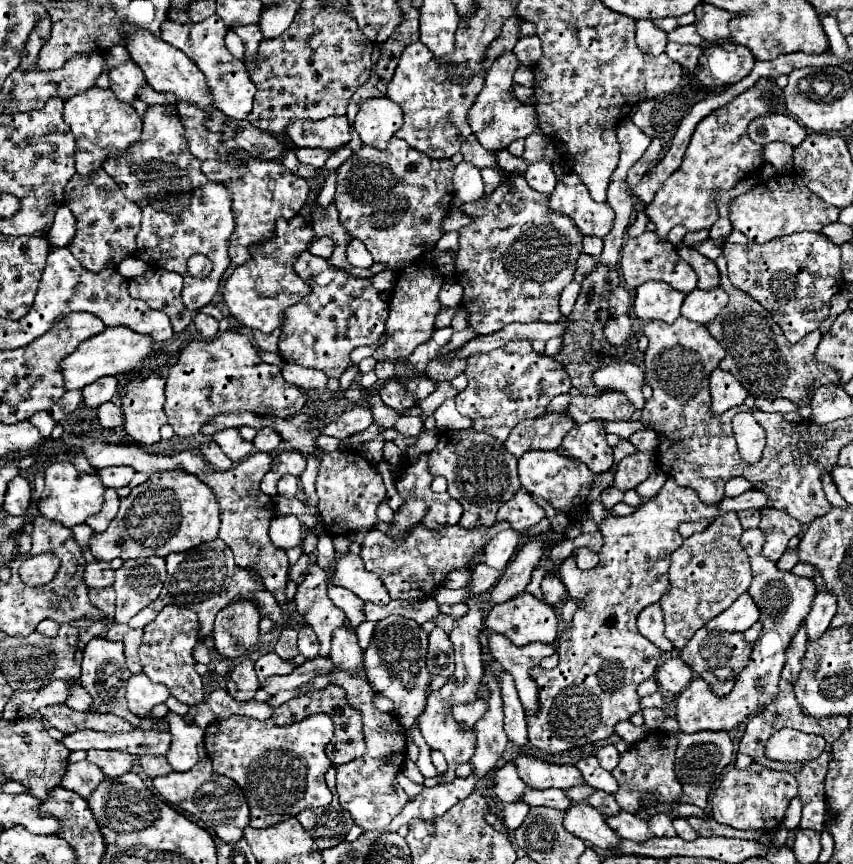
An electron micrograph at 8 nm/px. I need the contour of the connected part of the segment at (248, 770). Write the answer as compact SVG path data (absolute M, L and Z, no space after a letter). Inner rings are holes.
M324 713L308 715L308 719L302 719L300 723L292 723L288 727L278 727L270 719L258 721L254 717L232 715L228 719L216 719L214 723L208 725L204 745L206 745L214 771L226 777L232 777L244 791L248 807L250 807L250 825L262 829L282 819L294 817L302 809L316 809L332 801L332 793L324 781L324 773L332 765L324 753L324 747L332 739L332 733L334 733L332 719Z

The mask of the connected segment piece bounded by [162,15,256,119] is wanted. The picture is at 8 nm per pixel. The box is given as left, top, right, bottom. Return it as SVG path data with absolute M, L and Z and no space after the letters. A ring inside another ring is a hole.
M216 15L208 17L202 23L188 23L188 25L180 25L180 23L174 23L174 21L164 21L162 23L162 39L166 43L170 43L172 47L180 49L182 53L186 53L198 65L198 69L206 75L208 87L214 93L216 109L220 109L224 115L228 115L232 119L246 119L246 115L252 109L252 99L254 99L256 87L254 87L254 83L250 79L250 73L246 71L244 63L240 59L236 59L226 49L226 45L224 45L226 29L222 31L220 25L222 23ZM182 31L186 33L184 37L182 37Z

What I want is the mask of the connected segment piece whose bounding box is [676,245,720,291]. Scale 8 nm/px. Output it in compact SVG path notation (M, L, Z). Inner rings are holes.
M678 245L676 251L696 271L696 275L698 275L698 289L710 291L710 289L716 289L720 285L720 273L718 273L718 267L714 265L714 261L706 259L704 255L700 255L694 247Z

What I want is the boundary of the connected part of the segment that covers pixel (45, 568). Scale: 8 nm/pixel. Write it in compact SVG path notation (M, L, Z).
M52 553L28 557L28 561L24 561L20 567L20 577L26 585L40 587L40 585L46 585L56 575L58 565L60 563Z

